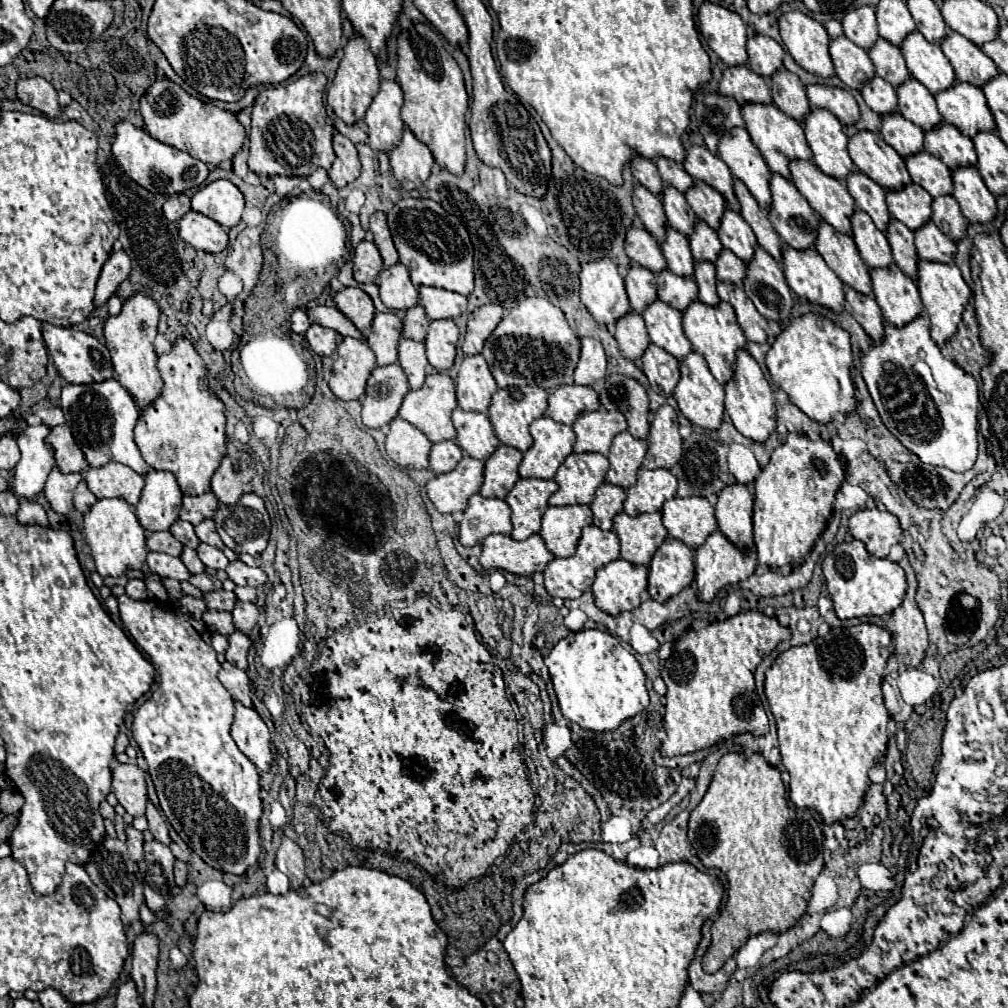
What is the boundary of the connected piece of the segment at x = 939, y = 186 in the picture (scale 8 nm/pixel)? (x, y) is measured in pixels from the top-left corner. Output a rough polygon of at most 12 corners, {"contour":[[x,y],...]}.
{"contour":[[926,152],[906,158],[914,184],[930,196],[952,194],[952,172]]}

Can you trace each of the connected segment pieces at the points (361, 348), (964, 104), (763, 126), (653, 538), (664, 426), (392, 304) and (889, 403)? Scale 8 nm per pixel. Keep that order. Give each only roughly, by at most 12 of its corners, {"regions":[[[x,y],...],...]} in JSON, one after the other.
{"regions":[[[338,342],[328,386],[362,400],[376,356],[368,344]],[[956,82],[936,94],[944,122],[964,136],[994,132],[984,92]],[[744,104],[746,130],[774,174],[812,160],[802,126],[774,104]],[[620,512],[620,558],[648,566],[666,540],[660,512]],[[662,406],[650,424],[644,468],[672,468],[682,454],[678,416]],[[404,264],[384,268],[376,284],[382,304],[408,310],[418,290]],[[918,316],[862,354],[886,426],[924,464],[978,454],[978,382]]]}

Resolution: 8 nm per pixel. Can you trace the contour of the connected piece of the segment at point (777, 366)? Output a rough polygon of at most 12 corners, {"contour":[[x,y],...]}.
{"contour":[[794,318],[766,354],[808,418],[856,412],[850,334]]}

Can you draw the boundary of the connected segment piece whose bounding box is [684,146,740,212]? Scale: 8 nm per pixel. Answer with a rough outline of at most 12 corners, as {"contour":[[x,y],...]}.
{"contour":[[704,146],[688,148],[684,168],[740,212],[732,172]]}

